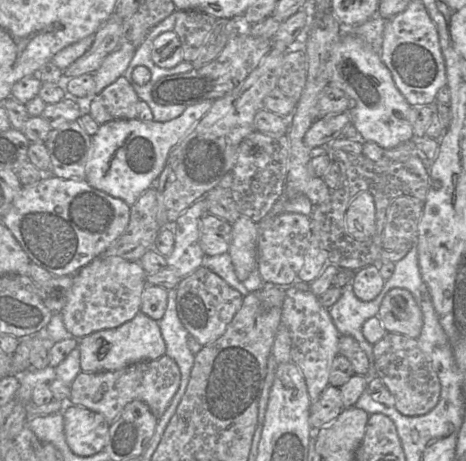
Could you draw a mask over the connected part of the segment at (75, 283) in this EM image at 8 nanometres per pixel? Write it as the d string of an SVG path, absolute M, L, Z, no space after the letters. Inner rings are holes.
M98 256L73 275L72 286L61 314L66 330L76 339L94 332L115 329L140 312L146 272L137 261L116 256Z

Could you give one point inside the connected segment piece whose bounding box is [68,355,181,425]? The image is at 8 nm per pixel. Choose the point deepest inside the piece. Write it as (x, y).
(155, 383)

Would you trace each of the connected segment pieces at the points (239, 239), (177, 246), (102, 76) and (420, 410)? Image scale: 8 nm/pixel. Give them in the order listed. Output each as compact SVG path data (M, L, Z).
M240 215L232 223L228 254L239 281L243 282L256 267L258 228L257 224L246 216Z
M201 198L193 203L185 212L183 212L172 227L175 238L174 248L171 254L166 257L166 262L167 267L175 269L181 278L190 275L202 266L205 254L199 241L199 222L207 213L207 201L205 198Z
M120 44L117 49L103 60L100 67L93 74L94 89L91 94L91 99L108 85L115 82L119 77L123 76L136 49L131 44Z
M388 332L373 345L376 375L393 395L396 409L405 416L419 416L431 411L440 397L440 381L417 339Z

